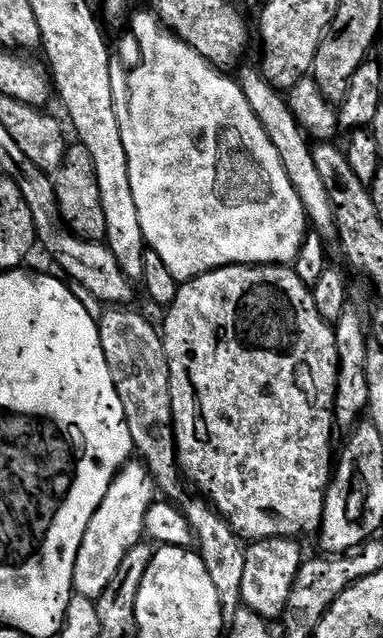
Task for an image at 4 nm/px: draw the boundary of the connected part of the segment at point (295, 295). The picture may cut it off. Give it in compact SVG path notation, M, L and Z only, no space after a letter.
M235 264L226 266L218 270L210 270L193 280L186 280L180 284L178 294L174 302L167 305L162 323L162 335L164 338L164 349L166 350L166 362L170 366L170 398L172 399L172 413L174 414L174 430L176 431L176 457L180 463L180 471L183 479L189 485L196 484L196 488L201 497L207 500L213 508L219 512L221 518L234 529L237 536L245 542L255 542L257 540L276 540L279 536L289 538L300 538L303 532L319 533L320 523L324 517L324 499L328 493L328 483L332 481L334 471L334 452L332 456L332 432L334 433L334 412L336 406L336 387L338 386L338 346L336 345L336 329L329 321L318 314L314 306L311 287L307 286L298 278L292 266L281 266L279 264Z

